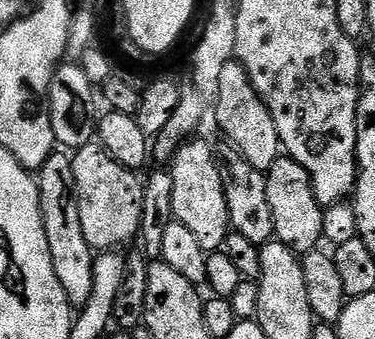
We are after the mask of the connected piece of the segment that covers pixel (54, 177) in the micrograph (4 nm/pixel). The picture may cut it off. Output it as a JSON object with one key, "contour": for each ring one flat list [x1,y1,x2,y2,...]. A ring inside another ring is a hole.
{"contour":[[54,151,36,173,35,179,41,203,41,221,47,234,47,246,51,250,51,262,55,266,55,278,59,278,59,286,63,286,63,294,67,294,70,305,80,310,91,296,95,252,83,238,79,226,77,198,73,195,75,174,72,159,64,151]]}

